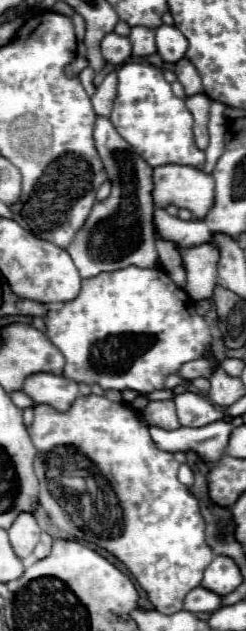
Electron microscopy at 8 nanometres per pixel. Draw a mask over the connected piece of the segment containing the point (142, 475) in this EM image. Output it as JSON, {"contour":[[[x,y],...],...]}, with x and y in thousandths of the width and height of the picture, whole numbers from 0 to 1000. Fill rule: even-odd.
{"contour":[[[382,624],[317,628],[268,656],[228,653],[211,643],[146,640],[122,694],[154,713],[138,745],[163,761],[163,802],[203,818],[211,830],[472,881],[553,916],[642,970],[732,970],[748,945],[813,926],[837,897],[878,878],[837,862],[805,792],[715,758],[732,735],[699,719],[642,713],[626,700],[610,700],[602,675],[569,672],[561,653],[504,637],[447,637]],[[252,748],[293,748],[293,754],[309,754],[293,767],[268,764],[268,770],[252,770]]]}

